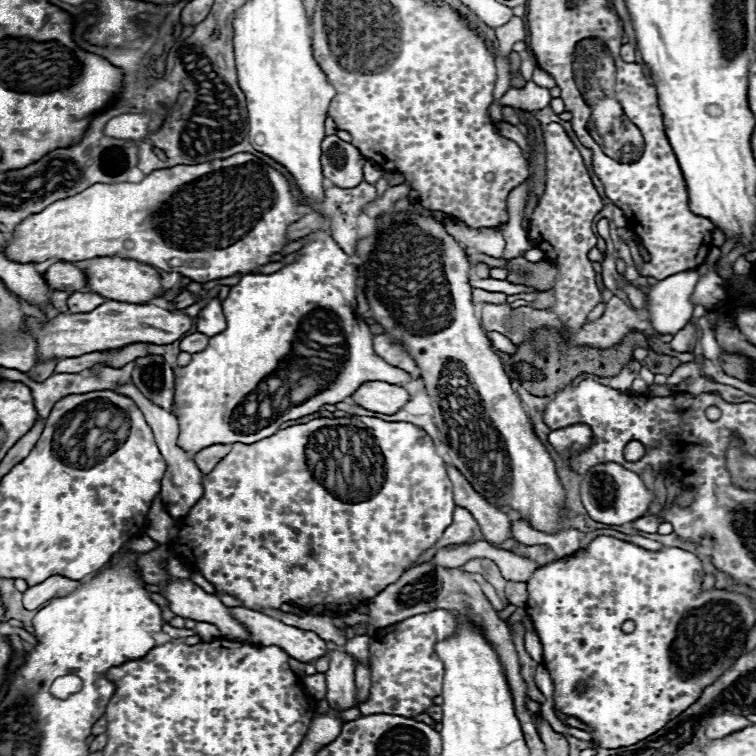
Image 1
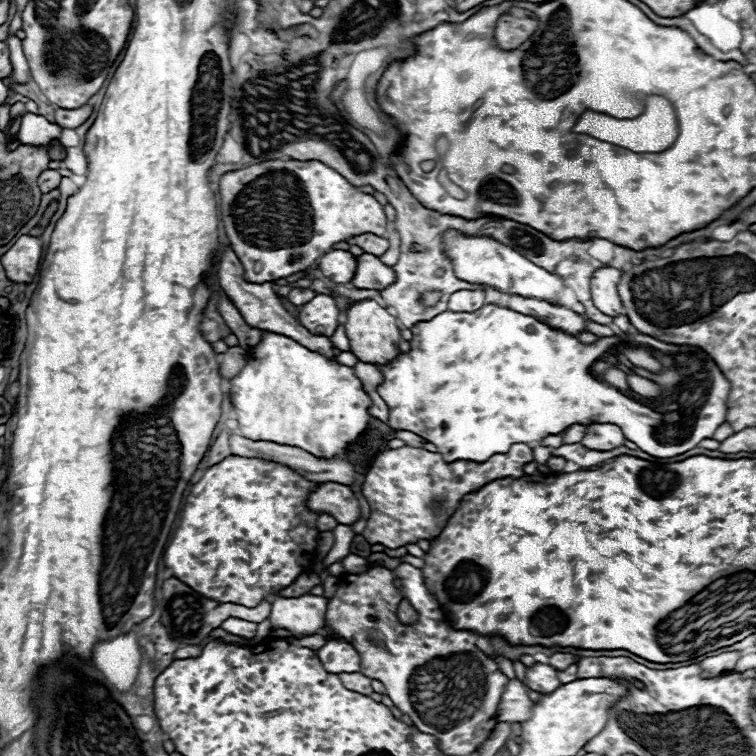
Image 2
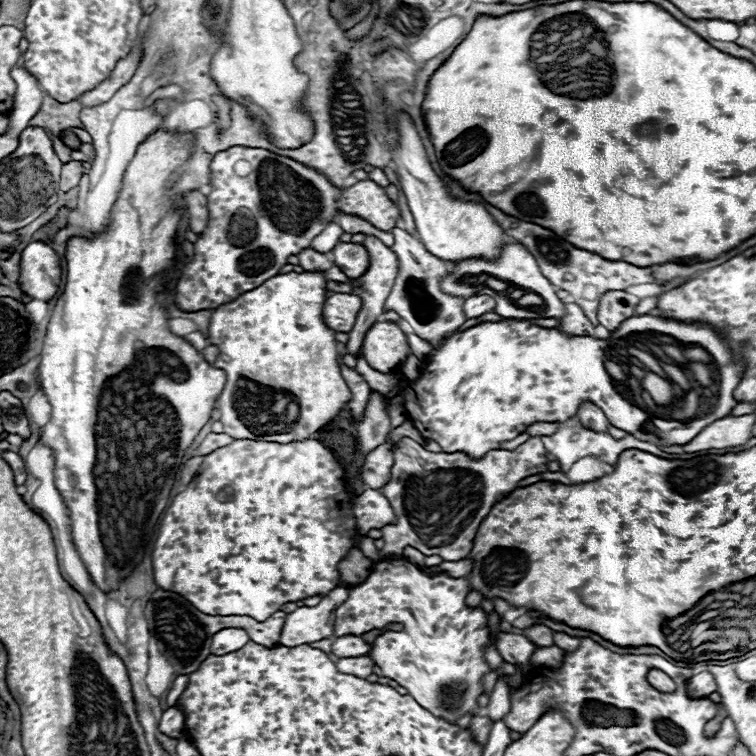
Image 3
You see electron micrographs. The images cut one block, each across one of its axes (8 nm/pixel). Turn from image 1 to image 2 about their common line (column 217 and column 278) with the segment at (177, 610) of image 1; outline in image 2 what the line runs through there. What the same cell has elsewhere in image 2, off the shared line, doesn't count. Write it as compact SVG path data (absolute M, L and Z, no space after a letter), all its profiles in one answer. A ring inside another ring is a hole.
M304 594L298 598L274 596L270 604L272 610L268 620L272 622L272 628L286 628L294 636L296 634L312 636L324 626L324 614L328 606L328 598L324 596L312 594Z

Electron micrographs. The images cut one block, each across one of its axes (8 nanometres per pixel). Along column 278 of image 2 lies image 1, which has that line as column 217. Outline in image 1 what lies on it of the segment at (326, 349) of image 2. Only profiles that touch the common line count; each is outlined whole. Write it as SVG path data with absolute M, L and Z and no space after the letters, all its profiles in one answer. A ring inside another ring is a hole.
M212 298L198 314L198 332L204 336L216 336L226 328L222 306L218 298Z

